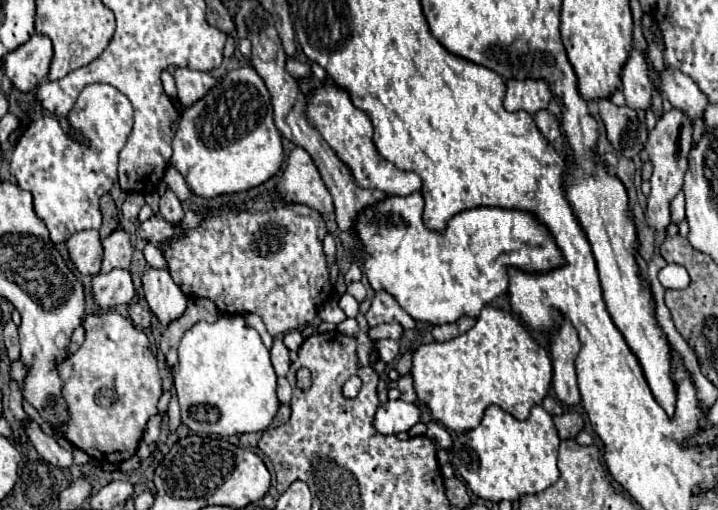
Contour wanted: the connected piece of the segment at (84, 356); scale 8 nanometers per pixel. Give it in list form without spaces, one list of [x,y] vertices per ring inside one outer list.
[[[100,312],[84,318],[86,340],[80,350],[68,356],[60,366],[60,378],[64,378],[64,398],[70,408],[70,422],[64,426],[66,440],[76,448],[84,450],[90,458],[98,462],[114,462],[120,464],[128,460],[142,440],[144,426],[150,416],[156,414],[158,398],[162,394],[160,374],[156,366],[156,356],[150,350],[148,336],[142,328],[136,328],[130,318],[124,318],[116,312]]]

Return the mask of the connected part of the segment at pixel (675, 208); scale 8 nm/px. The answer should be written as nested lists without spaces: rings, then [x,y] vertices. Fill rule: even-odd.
[[[676,194],[670,202],[670,218],[674,224],[680,224],[684,220],[684,196]]]

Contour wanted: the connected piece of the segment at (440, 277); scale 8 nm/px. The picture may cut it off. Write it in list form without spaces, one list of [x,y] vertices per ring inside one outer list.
[[[420,192],[408,196],[388,196],[360,210],[354,222],[354,236],[358,248],[353,250],[353,253],[358,253],[359,250],[363,254],[362,268],[364,274],[367,274],[370,286],[374,288],[374,292],[388,292],[414,320],[430,324],[448,324],[456,322],[462,314],[476,318],[476,314],[480,314],[480,310],[490,300],[508,292],[508,266],[516,266],[528,272],[546,272],[564,264],[564,258],[550,232],[528,212],[504,208],[472,208],[456,214],[448,222],[446,232],[440,234],[424,226],[422,210],[424,198]]]

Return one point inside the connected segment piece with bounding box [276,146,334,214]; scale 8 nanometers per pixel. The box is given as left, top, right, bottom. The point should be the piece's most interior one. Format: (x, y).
(300, 182)

